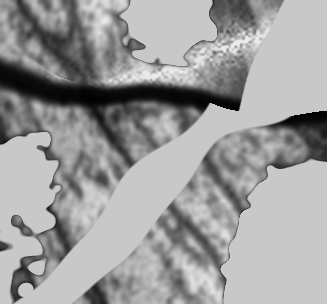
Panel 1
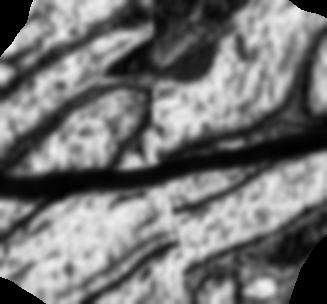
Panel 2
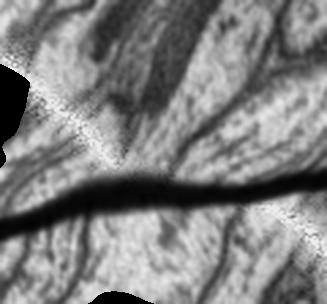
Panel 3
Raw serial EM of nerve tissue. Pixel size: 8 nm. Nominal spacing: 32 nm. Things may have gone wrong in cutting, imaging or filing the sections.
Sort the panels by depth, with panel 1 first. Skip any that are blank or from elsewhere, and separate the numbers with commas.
1, 2, 3

